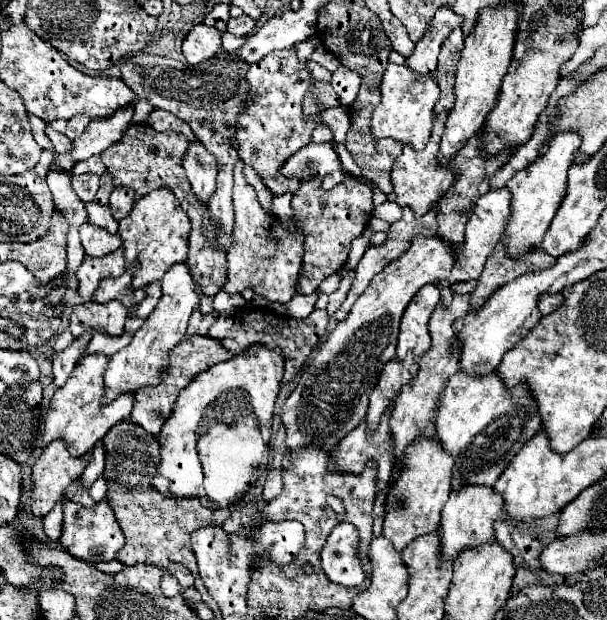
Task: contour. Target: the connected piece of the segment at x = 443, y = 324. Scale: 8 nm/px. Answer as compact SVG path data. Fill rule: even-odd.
M454 293L454 299L450 303L450 307L438 303L436 311L430 317L430 335L432 335L432 347L420 357L420 369L418 375L406 383L400 391L400 395L396 397L396 405L392 411L392 419L390 419L390 429L392 429L392 437L394 437L394 449L396 449L396 459L400 461L400 457L404 455L404 449L408 443L414 441L414 437L424 431L428 437L434 435L434 411L438 409L438 399L440 399L440 391L446 387L446 381L460 369L458 367L458 355L454 355L454 321L460 319L466 311L470 311L470 293L458 295Z

